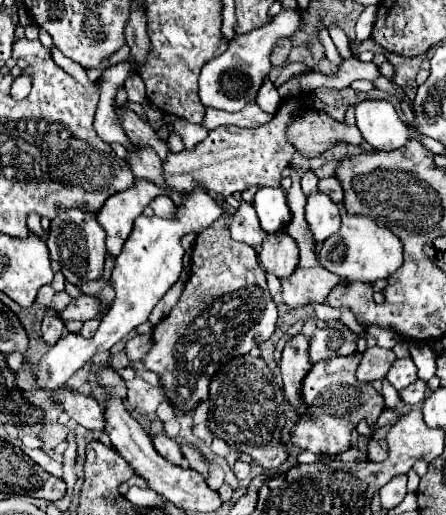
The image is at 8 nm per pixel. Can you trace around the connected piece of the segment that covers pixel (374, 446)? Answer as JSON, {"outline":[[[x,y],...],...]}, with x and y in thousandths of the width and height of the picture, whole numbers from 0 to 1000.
{"outline":[[[839,852],[825,856],[825,887],[830,887],[834,895],[861,895],[865,883],[870,883],[870,876],[861,876],[861,872],[848,864],[848,856],[839,856]]]}

